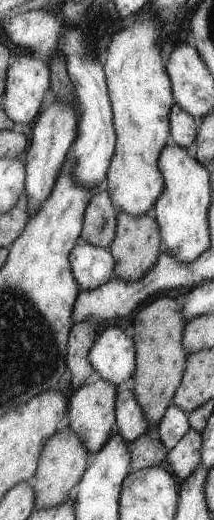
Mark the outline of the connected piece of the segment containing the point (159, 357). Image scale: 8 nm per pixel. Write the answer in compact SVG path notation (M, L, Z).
M158 296L148 305L144 305L132 321L134 325L133 338L135 342L135 381L133 394L144 410L151 428L150 434L155 434L158 425L166 415L166 407L170 405L174 391L182 385L183 373L186 369L187 349L183 345L183 333L186 321L182 315L182 307L172 297Z

